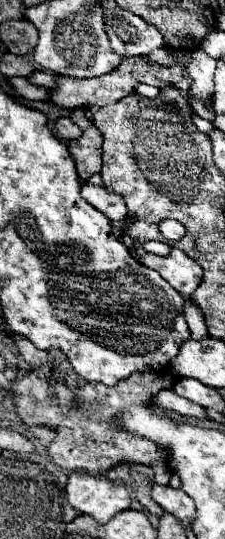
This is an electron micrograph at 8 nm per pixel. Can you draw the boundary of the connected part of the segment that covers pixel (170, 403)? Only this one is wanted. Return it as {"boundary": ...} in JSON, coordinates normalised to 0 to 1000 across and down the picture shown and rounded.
{"boundary":[[[720,722],[720,725],[702,725],[702,729],[667,740],[667,748],[676,748],[684,755],[711,755],[711,759],[729,759],[729,763],[773,763],[773,766],[818,770],[818,774],[916,777],[907,759],[898,759],[889,751],[871,751],[871,748],[853,748],[853,744],[782,733],[764,722]]]}

